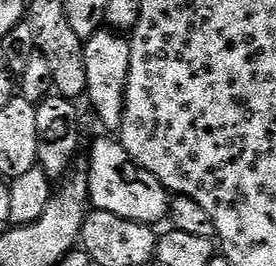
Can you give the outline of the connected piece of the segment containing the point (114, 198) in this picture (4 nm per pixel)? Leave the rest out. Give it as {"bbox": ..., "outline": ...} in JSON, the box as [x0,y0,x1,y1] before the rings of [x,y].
{"bbox":[89,138,171,225],"outline":[[[106,138],[110,139],[98,139],[90,147],[89,206],[95,211],[116,213],[116,217],[133,223],[158,225],[161,219],[165,220],[170,214],[171,196],[160,180],[148,173],[148,169],[140,169],[140,165],[128,157],[117,138]]]}

